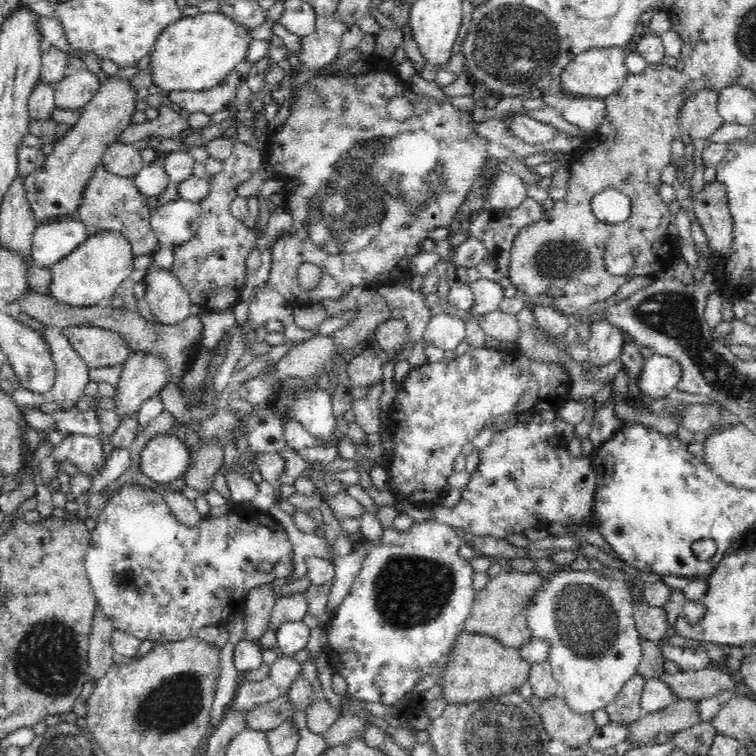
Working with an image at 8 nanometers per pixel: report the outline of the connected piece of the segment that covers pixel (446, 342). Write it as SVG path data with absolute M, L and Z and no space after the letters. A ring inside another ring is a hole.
M445 312L432 316L424 332L423 342L428 342L443 351L455 350L465 340L466 324L456 316Z

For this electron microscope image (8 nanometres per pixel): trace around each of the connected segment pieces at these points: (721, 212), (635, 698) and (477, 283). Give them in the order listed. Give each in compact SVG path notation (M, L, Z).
M720 181L705 184L698 194L693 195L692 206L713 254L727 260L733 241L733 216L726 199L726 187Z
M636 672L626 682L618 696L605 708L610 721L630 725L643 717L645 712L640 708L640 700L646 679L646 677Z
M484 277L471 280L468 285L474 293L474 304L468 311L472 315L486 315L499 309L500 302L504 298L506 282L493 281Z

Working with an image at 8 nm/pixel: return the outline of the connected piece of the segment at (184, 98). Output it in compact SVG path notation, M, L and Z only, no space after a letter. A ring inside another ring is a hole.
M232 71L210 90L174 90L168 97L176 109L182 109L190 114L203 112L210 116L234 104L241 80L240 73Z

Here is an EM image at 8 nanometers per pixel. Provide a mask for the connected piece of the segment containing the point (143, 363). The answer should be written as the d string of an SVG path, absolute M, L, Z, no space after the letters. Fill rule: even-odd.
M134 351L124 363L116 387L115 412L124 420L140 410L145 400L158 395L170 384L170 371L160 357L150 351Z

